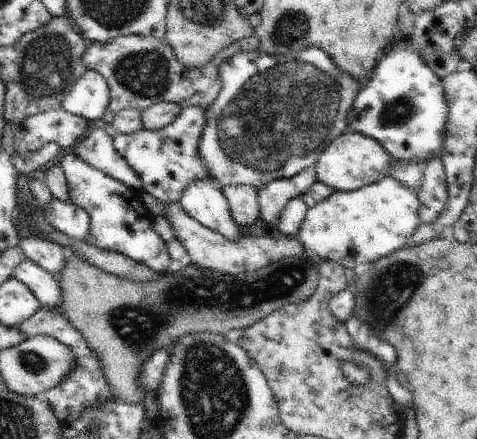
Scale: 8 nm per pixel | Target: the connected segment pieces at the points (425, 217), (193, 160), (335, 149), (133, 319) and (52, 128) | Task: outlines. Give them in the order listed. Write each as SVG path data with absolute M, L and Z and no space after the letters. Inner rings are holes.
M434 157L425 164L419 188L419 210L422 224L432 224L446 208L448 200L447 176L440 158Z
M192 105L183 108L174 122L160 130L149 131L144 128L130 134L118 133L113 138L114 148L128 166L138 175L142 192L152 194L164 203L179 202L185 190L198 181L207 181L216 188L224 186L213 177L211 170L199 155L199 146L206 126L205 112L201 106Z
M344 132L326 147L313 166L317 180L336 191L353 191L375 183L389 175L391 167L389 152L375 138L358 132Z
M64 248L64 254L66 257L66 264L62 267L61 271L54 273L53 276L57 280L58 286L62 291L62 304L61 310L65 314L67 321L87 340L90 348L95 353L99 354L101 363L103 364L105 375L107 376L108 382L112 387L113 393L117 396L117 400L124 403L132 404L144 401L143 389L139 386L137 378L143 369L143 362L147 361L153 356L153 352L158 349L172 349L175 342L182 338L188 333L203 333L203 332L213 332L216 334L224 335L234 328L247 328L256 324L258 321L265 319L270 313L275 310L281 309L284 305L289 305L290 303L299 303L310 298L314 291L316 290L319 281L319 266L326 260L318 256L316 253L310 252L308 249L303 249L305 256L300 254L279 258L276 262L267 264L261 269L252 271L251 273L244 273L241 275L223 275L218 271L213 271L212 269L204 269L197 267L196 265L190 264L188 267L182 269L178 272L165 272L157 281L150 281L147 283L137 283L136 281L131 281L121 276L106 272L97 266L94 266L91 262L88 262L82 255L75 253L74 251Z
M64 109L38 113L37 115L25 118L21 121L18 128L15 129L13 134L13 147L20 156L28 158L32 152L44 148L48 142L55 141L60 145L62 152L58 156L58 160L64 152L71 152L76 144L84 138L87 124L88 120L84 117L73 115L72 113L66 112Z

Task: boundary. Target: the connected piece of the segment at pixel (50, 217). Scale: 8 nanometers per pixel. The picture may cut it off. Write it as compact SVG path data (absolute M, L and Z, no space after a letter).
M53 198L42 210L45 219L53 228L70 238L83 238L88 232L91 223L89 214L70 201Z

